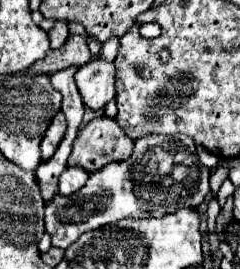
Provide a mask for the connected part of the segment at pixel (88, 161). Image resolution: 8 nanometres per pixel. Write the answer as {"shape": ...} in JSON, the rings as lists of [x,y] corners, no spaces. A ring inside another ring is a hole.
{"shape":[[[99,115],[79,131],[67,165],[83,167],[87,173],[95,173],[111,161],[129,159],[131,151],[133,139],[123,133],[115,119]]]}

